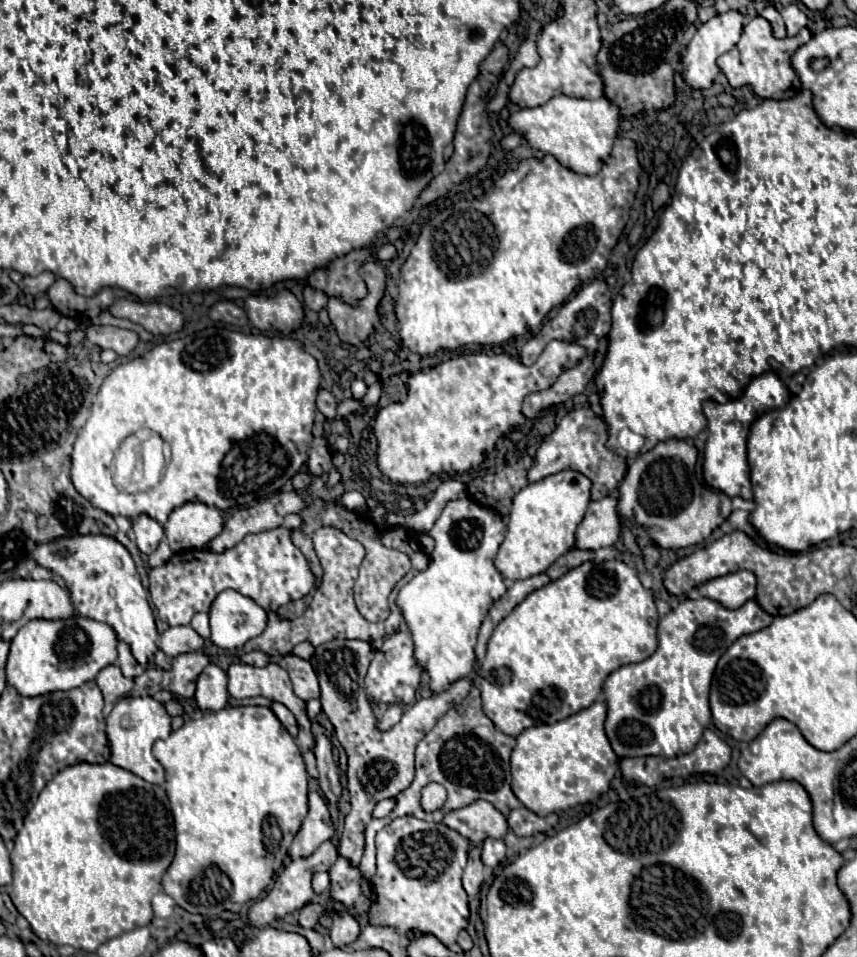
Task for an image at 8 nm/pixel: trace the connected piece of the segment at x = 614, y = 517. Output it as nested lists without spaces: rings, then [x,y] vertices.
[[[606,496],[590,502],[584,520],[576,532],[576,546],[582,550],[600,550],[614,546],[620,538],[620,516],[616,512],[618,498]]]

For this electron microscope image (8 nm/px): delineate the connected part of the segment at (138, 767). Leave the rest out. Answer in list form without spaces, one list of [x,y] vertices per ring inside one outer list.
[[[122,698],[106,718],[106,734],[112,750],[110,762],[144,778],[150,784],[164,784],[164,768],[154,758],[152,746],[158,738],[170,736],[170,722],[172,718],[168,716],[164,704],[156,702],[154,698]]]

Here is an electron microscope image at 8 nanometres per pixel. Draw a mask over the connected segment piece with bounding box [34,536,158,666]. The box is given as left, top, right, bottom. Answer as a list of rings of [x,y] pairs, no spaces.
[[[72,536],[54,540],[34,550],[40,566],[50,568],[68,588],[78,614],[114,628],[118,638],[130,644],[134,658],[142,666],[152,666],[158,652],[158,632],[148,604],[149,592],[141,584],[128,550],[110,536]]]

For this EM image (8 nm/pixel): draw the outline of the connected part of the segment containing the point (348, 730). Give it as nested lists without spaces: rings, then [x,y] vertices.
[[[330,640],[318,646],[314,656],[310,658],[310,664],[320,684],[322,710],[334,724],[336,738],[348,756],[346,778],[348,778],[352,810],[344,820],[344,834],[340,838],[338,852],[354,868],[360,866],[360,860],[364,856],[364,830],[372,820],[372,810],[376,802],[384,798],[392,798],[402,788],[410,786],[410,780],[414,778],[414,748],[418,740],[422,740],[422,736],[430,732],[430,728],[438,722],[438,718],[442,718],[452,706],[460,704],[472,686],[468,678],[456,680],[444,692],[434,694],[430,698],[422,698],[414,706],[408,706],[408,708],[416,708],[416,712],[404,712],[402,720],[390,730],[380,730],[374,714],[374,706],[368,700],[366,686],[364,686],[364,678],[372,662],[372,654],[374,654],[372,646],[364,640]]]

